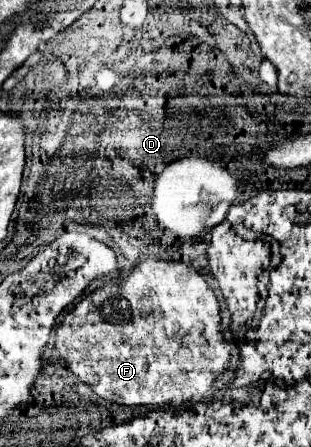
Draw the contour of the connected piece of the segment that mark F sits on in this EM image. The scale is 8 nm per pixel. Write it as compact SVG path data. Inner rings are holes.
M141 256L139 262L135 264L133 272L127 274L123 280L111 278L97 292L93 292L91 296L81 298L81 302L77 302L73 312L69 316L65 316L65 320L57 326L57 344L55 344L55 348L65 358L67 368L71 368L85 384L89 384L105 400L127 404L127 406L151 404L151 406L157 406L157 408L167 408L167 406L169 408L191 408L197 402L211 402L213 400L213 394L211 394L213 384L215 384L217 376L221 376L229 368L229 358L231 358L231 348L227 346L227 340L221 332L221 308L219 308L215 292L209 288L205 278L195 268L191 268L183 262L165 262L165 260L157 260L157 258L149 258L149 256Z

